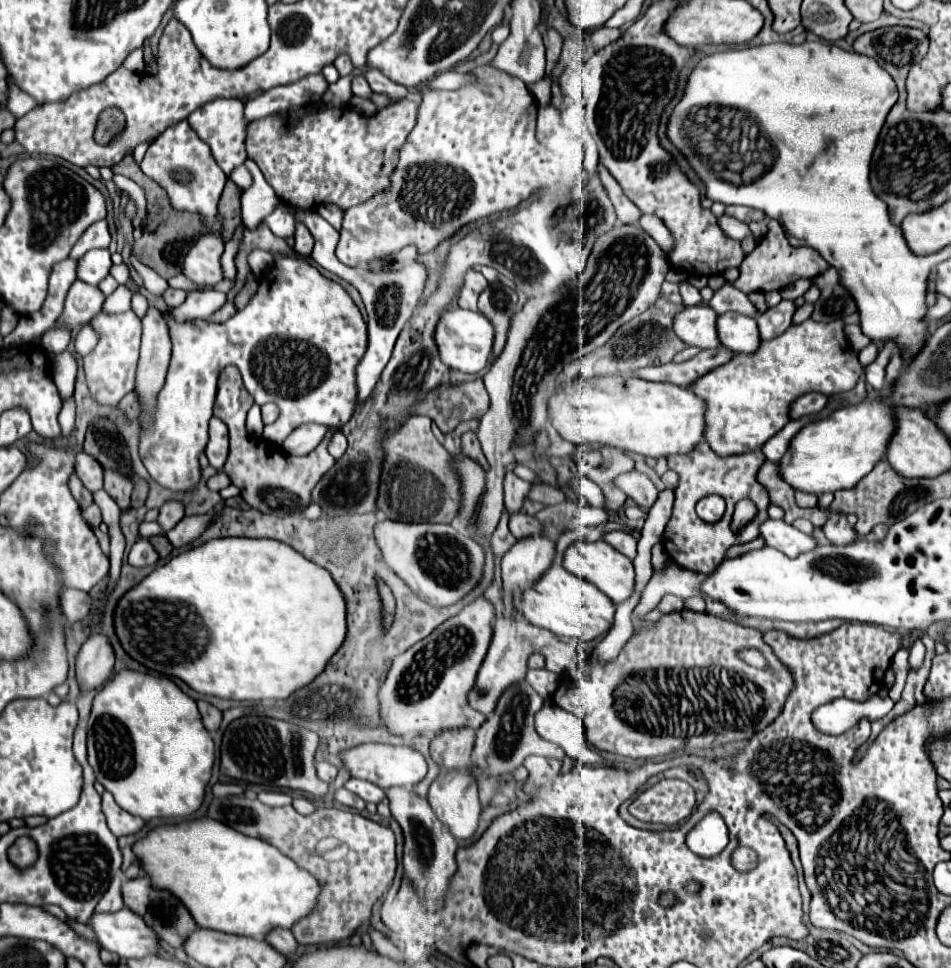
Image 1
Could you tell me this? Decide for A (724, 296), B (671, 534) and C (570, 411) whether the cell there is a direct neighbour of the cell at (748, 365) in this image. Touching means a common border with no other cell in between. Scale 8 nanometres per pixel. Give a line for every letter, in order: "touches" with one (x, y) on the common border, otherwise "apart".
A: apart
B: touches (731, 453)
C: touches (705, 410)

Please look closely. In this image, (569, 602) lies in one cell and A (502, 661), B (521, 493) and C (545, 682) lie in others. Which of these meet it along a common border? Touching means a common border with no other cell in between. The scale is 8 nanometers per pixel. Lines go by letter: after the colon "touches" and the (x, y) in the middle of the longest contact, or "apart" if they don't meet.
A: touches (542, 628)
B: apart
C: apart

